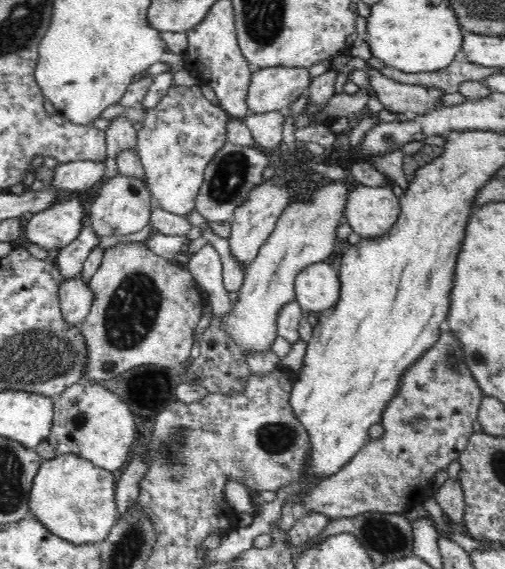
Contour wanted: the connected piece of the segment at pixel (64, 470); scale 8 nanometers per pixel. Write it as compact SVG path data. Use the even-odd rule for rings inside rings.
M61 455L39 465L27 492L27 506L52 535L74 545L96 544L110 534L119 516L114 498L116 484L112 471L98 468L78 456Z

